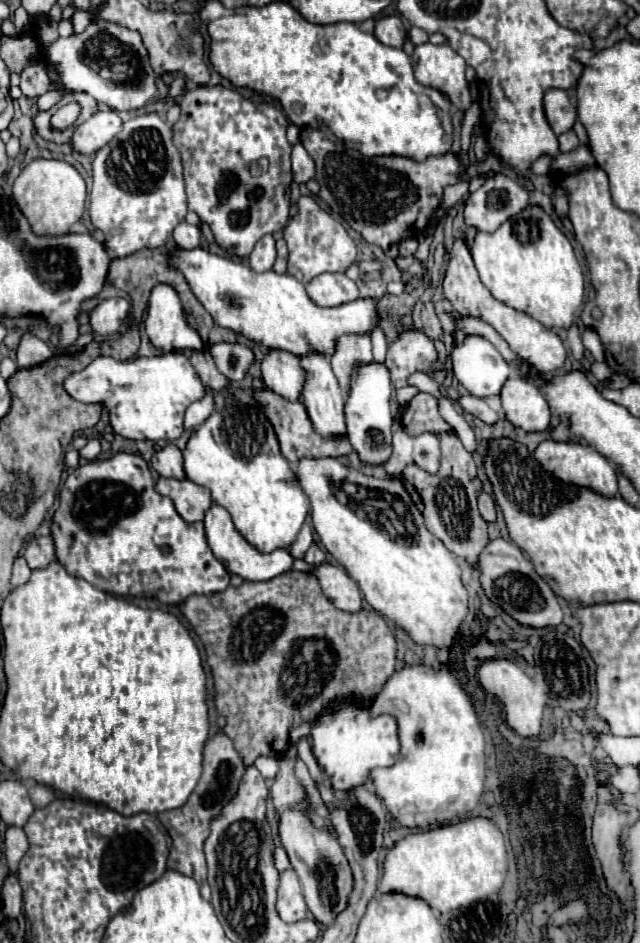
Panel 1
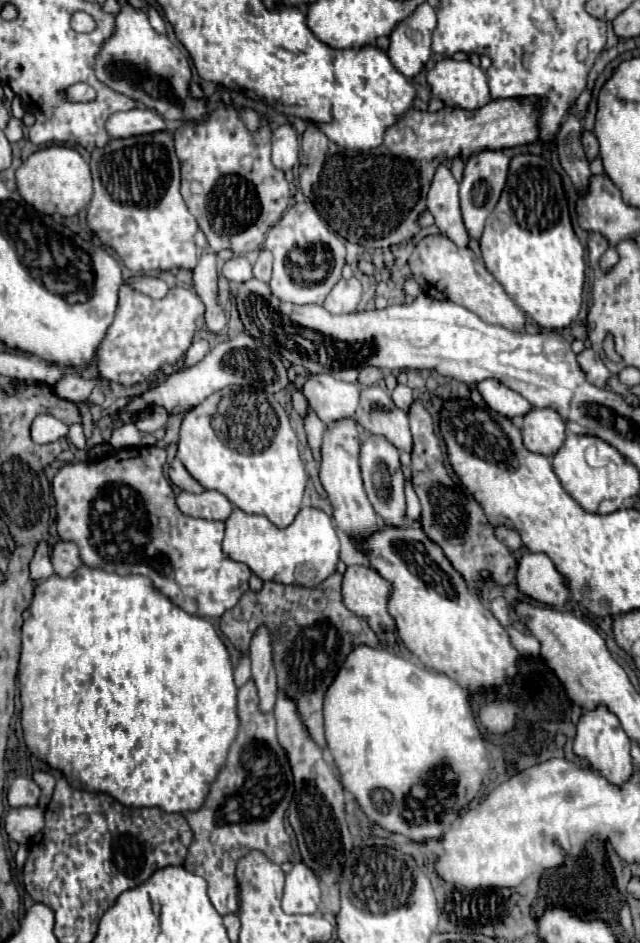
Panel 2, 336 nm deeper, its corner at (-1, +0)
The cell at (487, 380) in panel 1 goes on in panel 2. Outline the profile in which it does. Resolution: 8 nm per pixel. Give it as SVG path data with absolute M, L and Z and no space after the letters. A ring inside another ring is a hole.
M483 380L477 384L477 390L481 392L487 406L507 418L525 416L533 406L515 390L505 388L497 380Z

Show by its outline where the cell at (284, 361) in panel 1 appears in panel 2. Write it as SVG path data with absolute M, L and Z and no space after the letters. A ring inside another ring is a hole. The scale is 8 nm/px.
M311 374L303 386L303 394L325 426L343 418L353 418L359 404L359 386L335 380L333 376Z

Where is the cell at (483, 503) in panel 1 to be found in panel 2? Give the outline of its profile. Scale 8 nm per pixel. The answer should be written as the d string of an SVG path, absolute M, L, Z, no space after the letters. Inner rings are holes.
M497 526L497 528L495 528L495 536L497 536L509 550L519 550L519 548L523 546L521 536L519 536L515 530L511 530L511 528Z

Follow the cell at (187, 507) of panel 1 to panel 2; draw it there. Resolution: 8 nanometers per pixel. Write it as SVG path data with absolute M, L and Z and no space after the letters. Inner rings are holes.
M205 490L201 494L181 492L177 496L177 506L183 514L203 520L227 520L233 512L233 504L217 490Z

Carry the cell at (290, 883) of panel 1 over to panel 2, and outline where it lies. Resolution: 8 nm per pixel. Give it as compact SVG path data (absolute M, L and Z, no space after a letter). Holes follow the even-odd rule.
M303 862L295 864L285 876L283 912L287 914L315 914L321 904L321 880Z

